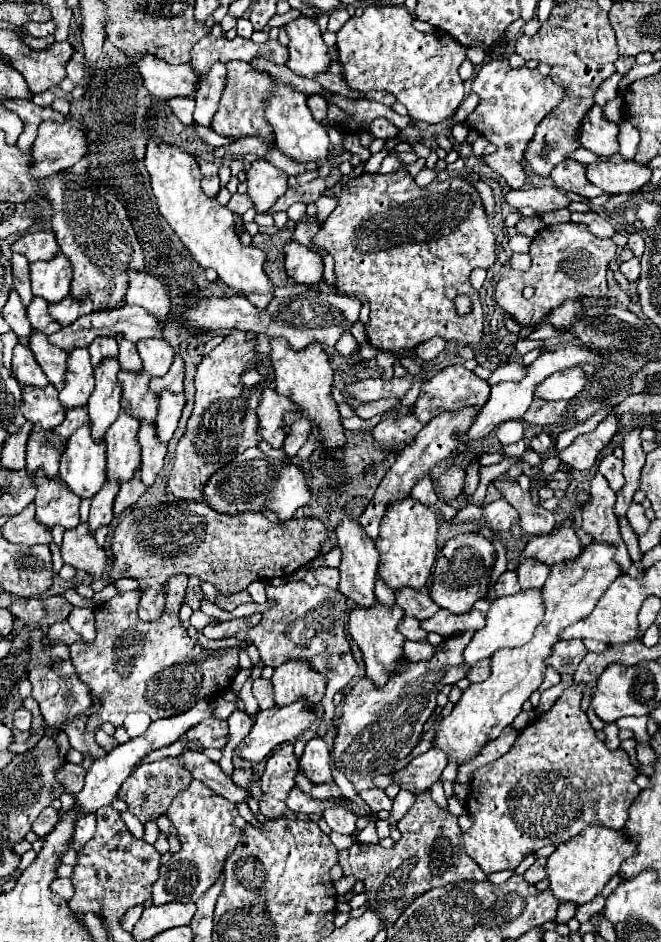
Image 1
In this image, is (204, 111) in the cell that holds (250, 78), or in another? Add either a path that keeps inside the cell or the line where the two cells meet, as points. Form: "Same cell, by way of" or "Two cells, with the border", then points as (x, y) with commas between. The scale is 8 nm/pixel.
Two cells, with the border (211, 127), (211, 122), (218, 110), (221, 94), (226, 82), (227, 69), (224, 63)

